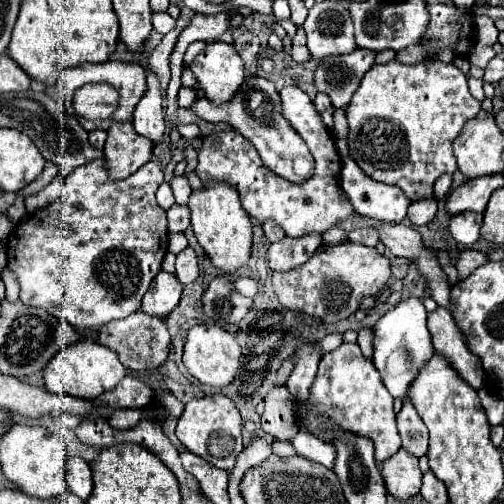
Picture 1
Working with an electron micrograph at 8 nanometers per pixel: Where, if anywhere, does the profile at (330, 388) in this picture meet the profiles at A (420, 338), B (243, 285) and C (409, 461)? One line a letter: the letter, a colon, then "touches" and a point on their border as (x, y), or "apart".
A: touches (381, 378)
B: apart
C: touches (390, 456)

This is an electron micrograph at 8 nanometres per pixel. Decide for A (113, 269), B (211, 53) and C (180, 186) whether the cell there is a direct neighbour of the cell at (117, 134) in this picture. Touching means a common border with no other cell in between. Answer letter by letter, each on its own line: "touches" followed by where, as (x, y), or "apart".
A: touches (127, 175)
B: apart
C: apart

